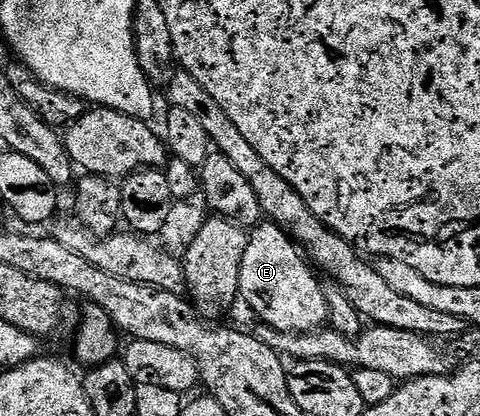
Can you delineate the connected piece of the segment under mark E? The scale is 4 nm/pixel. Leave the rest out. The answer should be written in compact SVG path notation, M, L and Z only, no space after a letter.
M265 221L251 231L246 244L246 256L242 256L242 280L240 281L240 298L262 321L273 326L280 334L310 334L329 321L328 306L324 289L316 280L313 267L306 261L295 242L285 234L275 222Z

